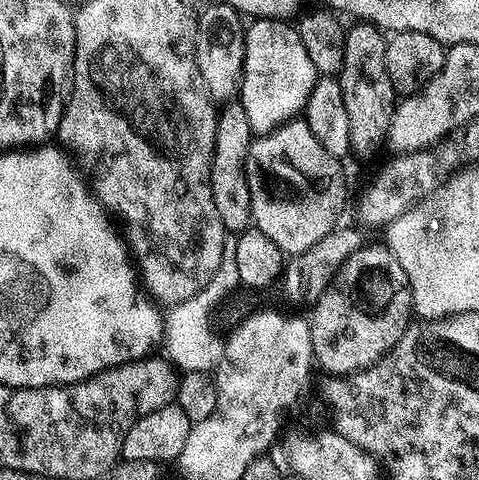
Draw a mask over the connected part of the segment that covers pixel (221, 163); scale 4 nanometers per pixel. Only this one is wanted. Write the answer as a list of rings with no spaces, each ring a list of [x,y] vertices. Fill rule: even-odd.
[[[234,99],[220,110],[215,131],[215,147],[213,148],[213,162],[211,163],[211,191],[215,199],[215,211],[219,211],[219,219],[226,231],[239,234],[250,228],[253,220],[251,211],[251,195],[245,178],[245,156],[249,150],[249,142],[254,140],[253,128],[247,123],[247,111],[243,111],[240,100]]]

